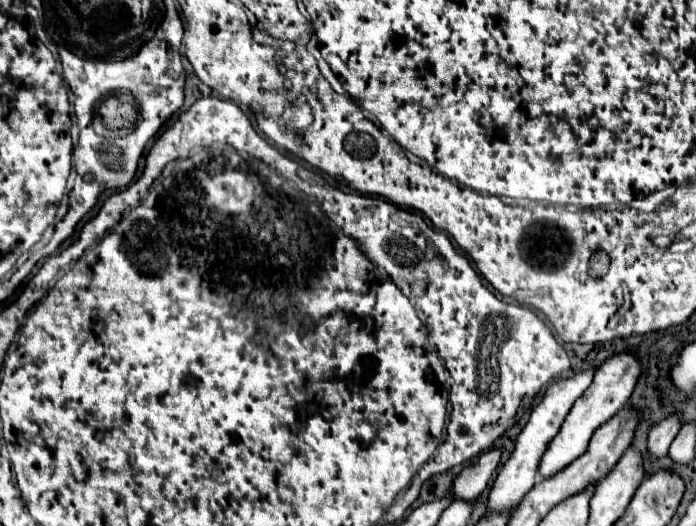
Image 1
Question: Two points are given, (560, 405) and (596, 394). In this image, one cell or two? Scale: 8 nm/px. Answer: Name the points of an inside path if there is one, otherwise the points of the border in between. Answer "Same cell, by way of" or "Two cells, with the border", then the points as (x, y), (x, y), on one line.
Two cells, with the border (543, 457), (551, 441), (561, 430), (567, 415), (571, 412), (577, 399), (580, 399), (581, 395), (591, 386), (596, 368)

